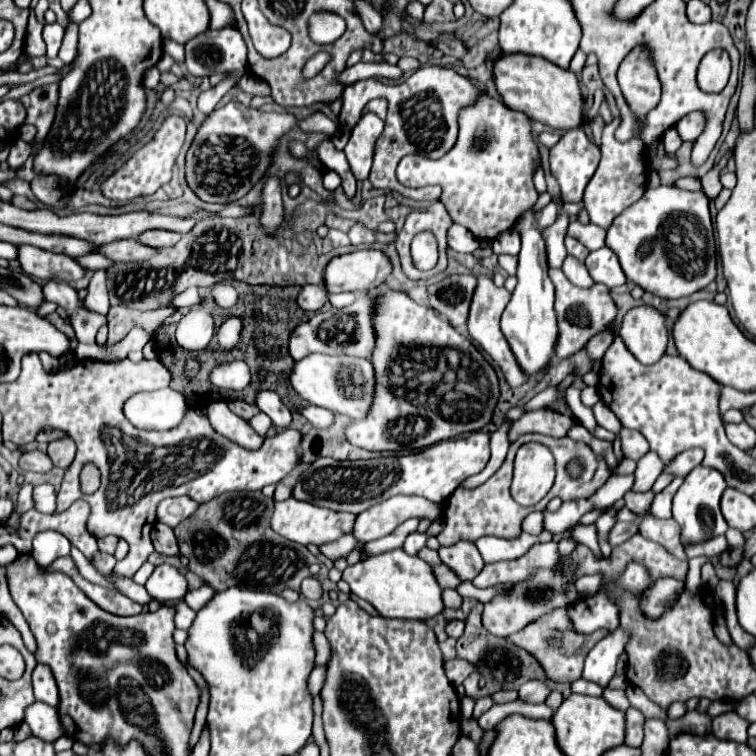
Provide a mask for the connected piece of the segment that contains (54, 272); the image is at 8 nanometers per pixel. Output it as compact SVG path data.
M33 245L19 247L19 261L23 273L35 279L59 279L59 281L79 281L87 275L87 269L69 255L49 253Z

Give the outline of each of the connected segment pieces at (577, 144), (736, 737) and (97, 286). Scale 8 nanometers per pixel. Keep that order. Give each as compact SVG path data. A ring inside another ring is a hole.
M583 129L563 133L559 143L551 147L551 173L561 185L563 201L581 201L585 185L599 165L599 157L599 147L589 141Z
M735 711L713 717L713 735L719 739L747 743L747 727L749 721L741 719Z
M97 269L89 281L89 293L85 303L99 313L109 311L109 297L107 297L107 269Z

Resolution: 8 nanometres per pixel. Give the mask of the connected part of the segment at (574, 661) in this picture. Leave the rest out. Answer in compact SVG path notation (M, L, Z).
M557 607L549 615L543 615L537 621L531 621L525 629L521 629L517 635L509 635L507 639L511 643L515 643L517 647L525 649L527 653L531 653L541 663L541 667L545 669L547 681L573 683L581 677L583 661L585 661L589 649L593 649L601 641L601 637L605 637L607 633L609 633L607 629L597 629L589 635L577 633L573 629L573 623L571 623L569 615L567 615L567 607Z

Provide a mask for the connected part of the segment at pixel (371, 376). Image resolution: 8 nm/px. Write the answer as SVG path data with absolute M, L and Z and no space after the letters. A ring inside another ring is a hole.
M313 353L303 361L297 361L291 371L293 389L311 405L331 409L351 419L365 419L375 399L375 369L367 359L357 357L333 357Z

